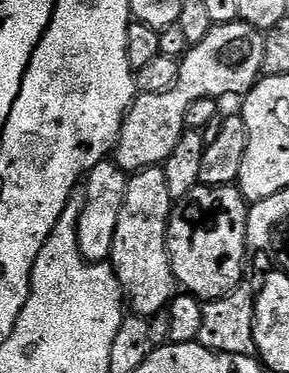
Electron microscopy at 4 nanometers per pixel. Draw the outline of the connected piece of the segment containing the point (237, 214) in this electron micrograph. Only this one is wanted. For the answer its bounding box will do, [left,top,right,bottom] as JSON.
[167,185,249,300]

